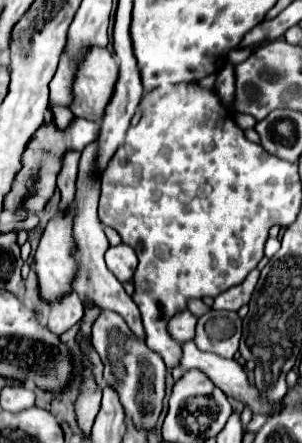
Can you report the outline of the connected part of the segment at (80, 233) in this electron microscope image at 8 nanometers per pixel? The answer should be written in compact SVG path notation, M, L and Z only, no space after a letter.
M92 142L90 146L86 146L82 150L82 158L80 158L80 172L78 172L78 184L76 184L76 218L74 218L74 238L76 238L76 246L78 246L78 274L74 278L74 290L84 296L90 298L90 304L108 308L118 312L126 324L130 326L130 330L142 338L144 336L144 328L142 328L142 320L140 320L140 310L136 306L136 302L124 292L122 284L116 280L116 276L108 270L106 262L104 262L104 252L108 250L108 240L104 236L104 226L96 214L96 206L98 206L98 194L100 194L100 180L94 176L94 158L98 154L98 142Z

